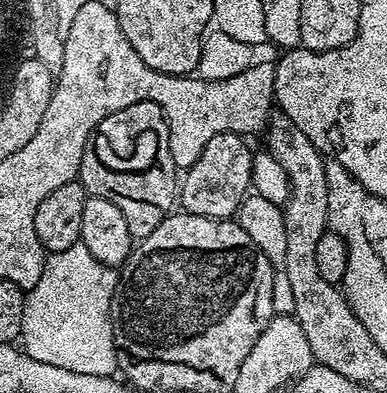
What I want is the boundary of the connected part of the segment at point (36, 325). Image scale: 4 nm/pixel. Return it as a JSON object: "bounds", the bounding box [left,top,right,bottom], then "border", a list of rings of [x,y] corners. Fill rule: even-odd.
{"bounds":[22,244,118,376],"border":[[[84,244],[51,253],[45,259],[42,278],[27,289],[22,314],[22,350],[46,366],[62,366],[74,374],[112,376],[116,368],[116,334],[112,299],[118,296],[118,276],[98,262]]]}

